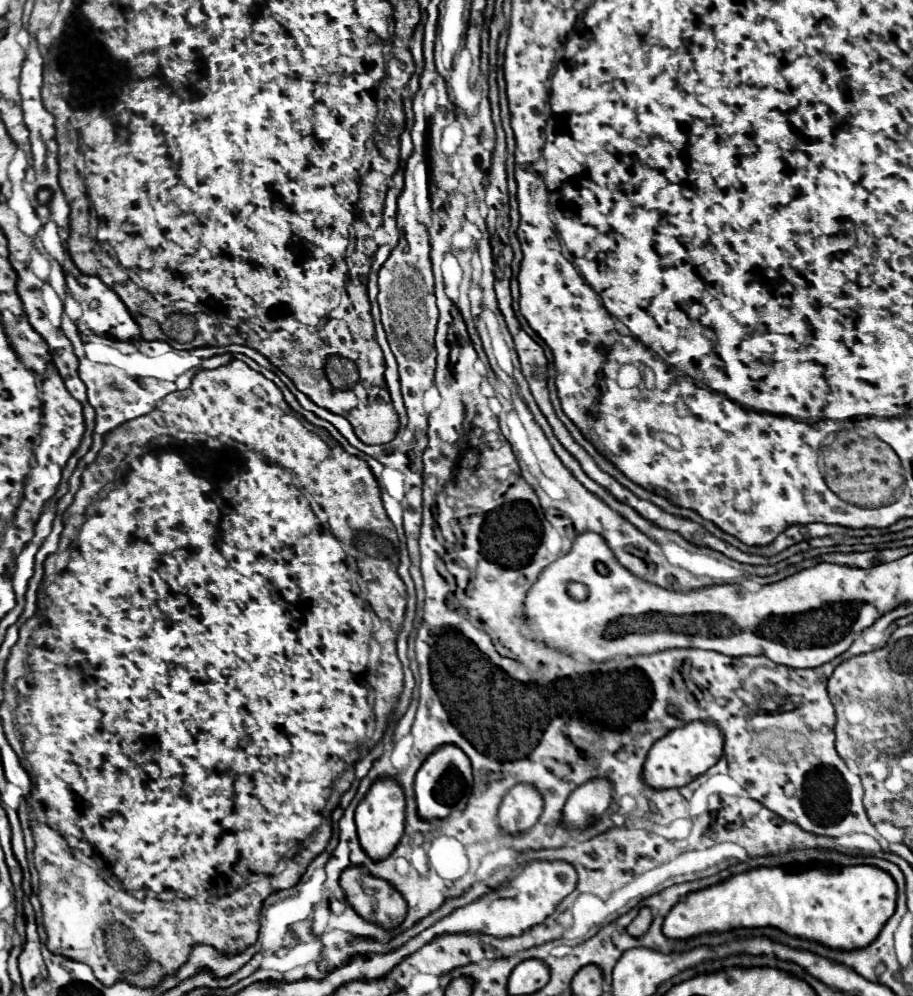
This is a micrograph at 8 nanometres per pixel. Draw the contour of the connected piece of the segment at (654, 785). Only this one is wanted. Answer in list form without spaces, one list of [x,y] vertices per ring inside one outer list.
[[[690,722],[682,728],[676,728],[668,732],[664,738],[660,738],[652,750],[648,752],[648,758],[644,762],[642,780],[652,790],[668,790],[668,788],[682,788],[690,784],[694,778],[704,774],[710,766],[718,762],[722,756],[722,734],[712,726],[710,722]]]

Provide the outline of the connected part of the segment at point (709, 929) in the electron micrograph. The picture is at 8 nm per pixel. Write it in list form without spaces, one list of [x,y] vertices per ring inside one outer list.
[[[831,866],[828,872],[824,868],[812,870],[788,870],[788,868],[756,868],[746,874],[732,876],[716,886],[688,894],[684,902],[678,902],[668,916],[664,918],[662,932],[670,940],[686,940],[700,934],[730,932],[736,928],[778,928],[792,938],[814,940],[826,948],[834,950],[858,950],[866,948],[876,940],[886,920],[894,914],[896,908],[896,884],[894,880],[874,868],[874,866]]]

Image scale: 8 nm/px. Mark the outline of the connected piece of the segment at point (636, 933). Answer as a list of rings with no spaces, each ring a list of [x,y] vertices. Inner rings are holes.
[[[640,908],[638,916],[632,920],[632,924],[626,930],[628,930],[630,936],[640,938],[640,936],[644,936],[648,932],[650,924],[652,924],[652,912],[650,912],[650,908]]]

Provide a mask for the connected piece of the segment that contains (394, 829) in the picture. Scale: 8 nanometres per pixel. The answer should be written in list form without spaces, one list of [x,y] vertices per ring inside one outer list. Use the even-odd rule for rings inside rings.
[[[382,778],[372,784],[360,806],[356,808],[356,828],[358,828],[358,840],[362,850],[368,854],[370,860],[380,862],[388,858],[394,848],[398,846],[402,834],[404,834],[404,792],[400,790],[398,782],[392,778]]]

